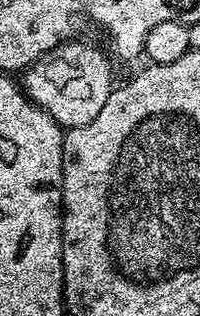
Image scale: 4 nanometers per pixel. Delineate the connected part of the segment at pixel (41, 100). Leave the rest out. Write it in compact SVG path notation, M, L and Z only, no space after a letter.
M63 42L48 50L38 61L25 69L20 76L20 87L33 104L45 110L63 129L79 128L104 107L108 94L116 87L114 72L110 69L111 57L90 44Z

